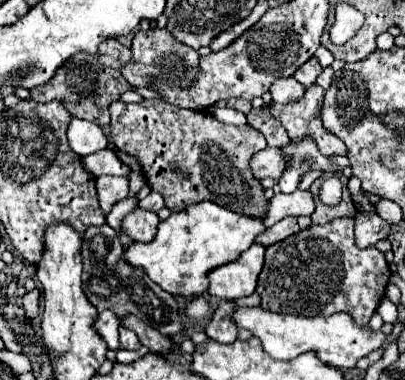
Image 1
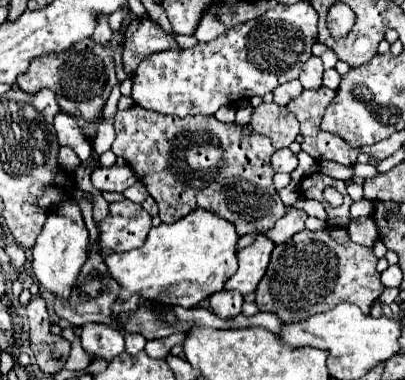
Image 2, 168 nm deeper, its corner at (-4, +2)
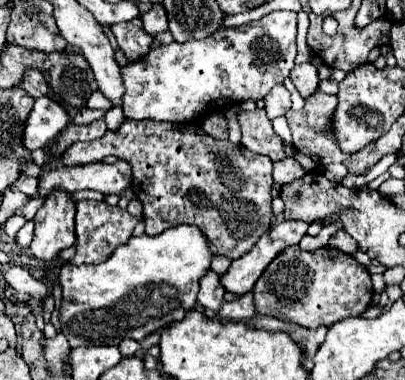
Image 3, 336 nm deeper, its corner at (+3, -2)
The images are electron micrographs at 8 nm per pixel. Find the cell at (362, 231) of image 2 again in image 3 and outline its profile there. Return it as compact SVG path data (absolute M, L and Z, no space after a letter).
M337 231L331 239L329 239L329 247L335 247L339 251L345 251L349 255L353 255L357 251L357 243L353 237L349 237L345 231Z

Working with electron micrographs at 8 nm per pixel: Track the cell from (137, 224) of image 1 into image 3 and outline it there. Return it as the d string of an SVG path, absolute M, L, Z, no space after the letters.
M93 199L77 201L77 215L75 215L77 243L75 243L75 255L71 263L73 265L103 263L119 245L127 243L127 239L133 235L135 225L137 225L137 219L121 207L111 207L105 201L93 201Z

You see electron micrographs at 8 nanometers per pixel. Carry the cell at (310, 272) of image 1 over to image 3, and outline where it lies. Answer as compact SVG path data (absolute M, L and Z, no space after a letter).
M293 245L273 259L273 263L265 269L265 275L261 275L255 283L253 295L255 307L261 315L291 321L307 329L317 329L319 325L329 327L339 319L361 315L371 303L373 287L367 269L351 255L333 247L305 253Z

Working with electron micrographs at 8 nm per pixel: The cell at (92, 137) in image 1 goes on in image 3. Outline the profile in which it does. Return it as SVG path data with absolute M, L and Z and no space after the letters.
M47 95L35 99L33 111L29 113L29 119L25 123L25 147L29 147L29 151L43 149L51 139L59 135L61 129L65 129L67 123L67 111L57 101Z

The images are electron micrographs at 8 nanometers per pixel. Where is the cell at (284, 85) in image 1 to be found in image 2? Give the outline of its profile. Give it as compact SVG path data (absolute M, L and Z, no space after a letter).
M296 79L296 81L282 83L280 87L276 87L276 89L274 89L274 101L276 101L278 105L282 105L282 107L284 107L288 101L296 99L302 91L304 91L304 89L302 89L302 85L300 85L300 81L298 81L298 79Z

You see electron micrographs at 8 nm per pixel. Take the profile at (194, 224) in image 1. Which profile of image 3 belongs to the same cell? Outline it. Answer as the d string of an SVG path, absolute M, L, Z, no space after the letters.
M177 225L155 237L131 237L125 245L117 247L117 251L113 251L107 261L99 265L73 267L71 263L65 263L59 269L59 283L63 289L63 301L59 307L61 333L67 337L71 349L93 345L117 347L125 337L141 341L157 329L165 327L167 323L183 319L185 313L195 307L199 279L209 271L211 259L213 253L209 251L203 233L193 225Z

